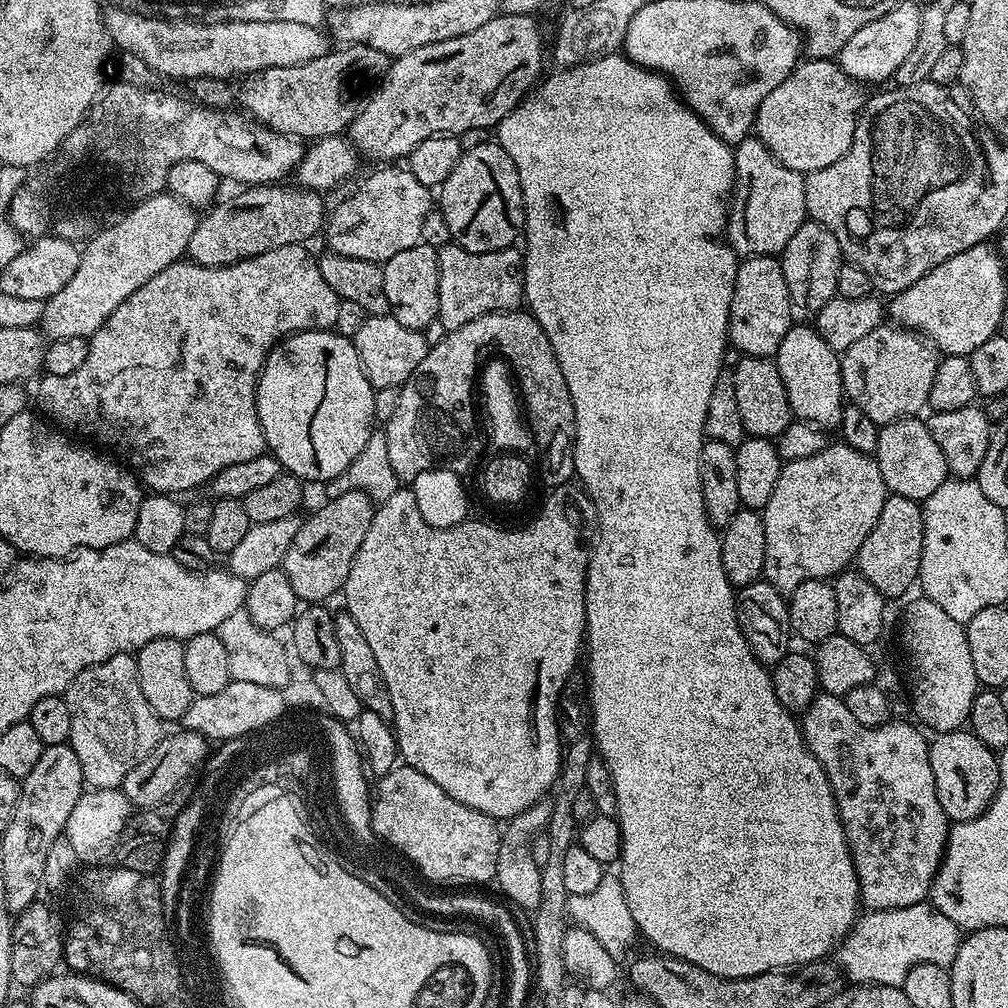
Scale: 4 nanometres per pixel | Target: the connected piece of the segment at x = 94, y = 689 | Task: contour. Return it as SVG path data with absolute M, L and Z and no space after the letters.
M114 654L114 658L82 670L68 687L66 699L70 706L70 743L78 762L82 762L85 785L89 789L120 788L126 774L162 739L162 721L142 694L135 655Z

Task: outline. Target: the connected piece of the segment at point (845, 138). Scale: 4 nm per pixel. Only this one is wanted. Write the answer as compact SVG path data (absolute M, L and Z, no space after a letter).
M805 59L797 64L796 69L781 82L774 86L766 98L762 98L762 106L758 106L754 135L778 158L782 166L795 172L810 173L822 170L822 166L830 166L850 150L850 142L854 138L856 118L866 99L865 89L857 80L851 80L835 59Z

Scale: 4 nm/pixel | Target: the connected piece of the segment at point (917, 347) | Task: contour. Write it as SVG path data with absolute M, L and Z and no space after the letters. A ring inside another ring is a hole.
M891 322L879 324L840 356L840 373L847 403L858 406L858 410L863 410L881 426L893 424L896 420L919 417L920 411L928 408L930 385L934 382L937 363L938 353L925 337Z

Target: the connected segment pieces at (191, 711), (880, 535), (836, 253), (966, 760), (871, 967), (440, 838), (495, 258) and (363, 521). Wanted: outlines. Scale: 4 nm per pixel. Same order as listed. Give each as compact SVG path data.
M232 680L226 690L218 694L196 696L186 710L182 721L189 732L197 732L209 742L227 742L239 736L249 735L257 729L257 724L264 724L280 711L280 698L274 692L267 692L257 683Z
M889 495L882 506L882 514L878 514L878 522L874 522L874 530L870 530L866 542L862 542L860 549L854 553L854 564L866 579L874 582L874 590L892 598L902 595L911 584L917 583L922 548L921 505L910 498Z
M804 223L798 234L794 234L790 242L786 242L779 262L786 278L786 286L790 290L790 298L797 309L805 308L808 314L815 314L822 306L826 306L826 302L837 296L838 270L842 263L840 247L838 238L834 238L834 234L830 234L830 230L822 225Z
M971 730L941 732L929 743L930 770L934 770L934 790L949 821L978 818L990 806L1000 785L1000 761Z
M928 902L881 912L865 911L853 924L851 932L838 945L838 953L840 952L838 967L853 985L882 984L885 988L900 988L906 974L910 974L914 966L924 962L934 962L934 966L948 968L958 954L961 939L962 929L954 922L950 922L946 914L942 914Z
M407 766L391 768L385 776L379 777L374 788L374 799L371 801L371 810L396 810L400 816L400 845L395 849L405 861L408 860L417 869L434 868L434 856L494 856L498 854L502 837L497 821L491 816L482 814L473 808L462 806L462 802L454 802L442 786L434 786L426 774Z
M455 242L437 251L438 317L446 332L491 312L514 312L524 304L524 258L519 247L497 252L471 252Z
M350 490L341 496L333 496L327 501L325 508L320 508L309 520L300 525L298 534L294 534L294 542L284 555L283 570L286 578L290 578L290 586L294 586L294 594L300 602L324 602L327 596L341 591L346 578L351 576L354 566L354 554L358 554L358 546L362 546L362 538L366 538L366 530L370 530L370 522L374 518L376 508L371 498L364 492Z

